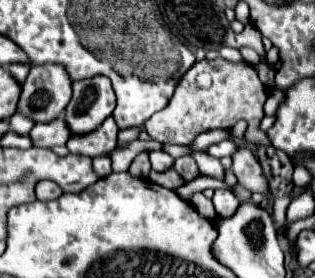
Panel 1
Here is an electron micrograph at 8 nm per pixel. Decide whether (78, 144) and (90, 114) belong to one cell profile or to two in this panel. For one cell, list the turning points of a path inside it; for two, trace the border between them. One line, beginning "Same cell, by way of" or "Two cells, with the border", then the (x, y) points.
Two cells, with the border (71, 135), (77, 133), (92, 132), (93, 129), (99, 128), (100, 124), (104, 120), (106, 120), (106, 118), (109, 118), (112, 115)

